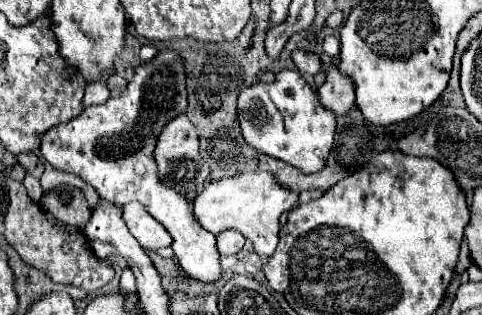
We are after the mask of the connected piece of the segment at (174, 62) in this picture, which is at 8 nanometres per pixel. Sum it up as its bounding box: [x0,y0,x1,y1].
[39,51,221,283]

